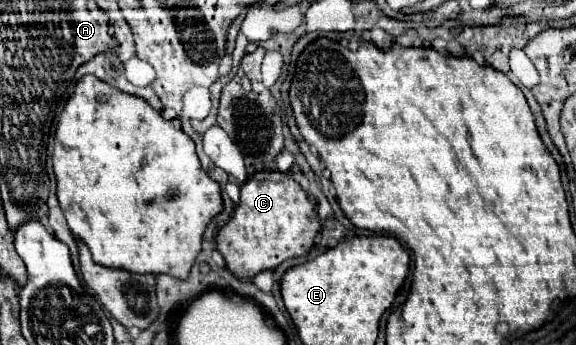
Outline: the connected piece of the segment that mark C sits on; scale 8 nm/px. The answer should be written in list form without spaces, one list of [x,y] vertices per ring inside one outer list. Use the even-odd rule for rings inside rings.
[[[261,170],[241,184],[241,200],[229,222],[219,230],[215,242],[229,272],[237,278],[251,280],[257,272],[273,270],[287,258],[305,256],[311,250],[319,228],[317,212],[303,188],[289,174]]]

